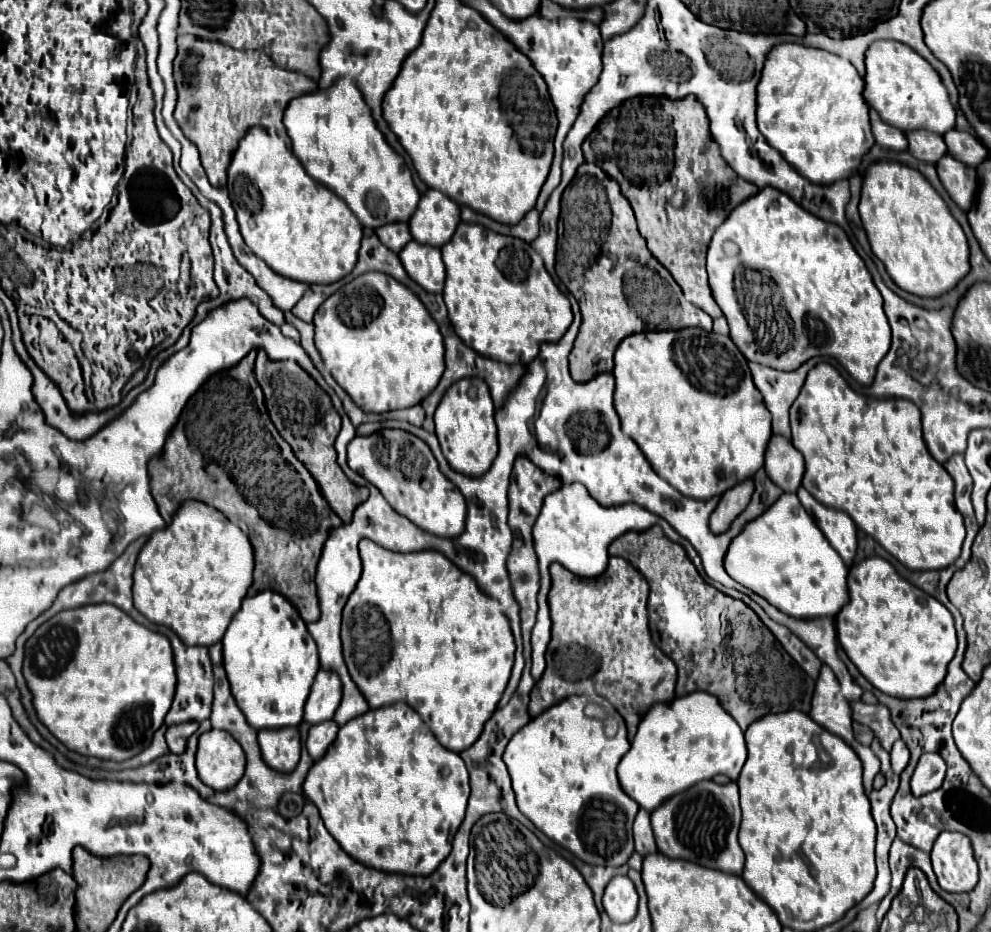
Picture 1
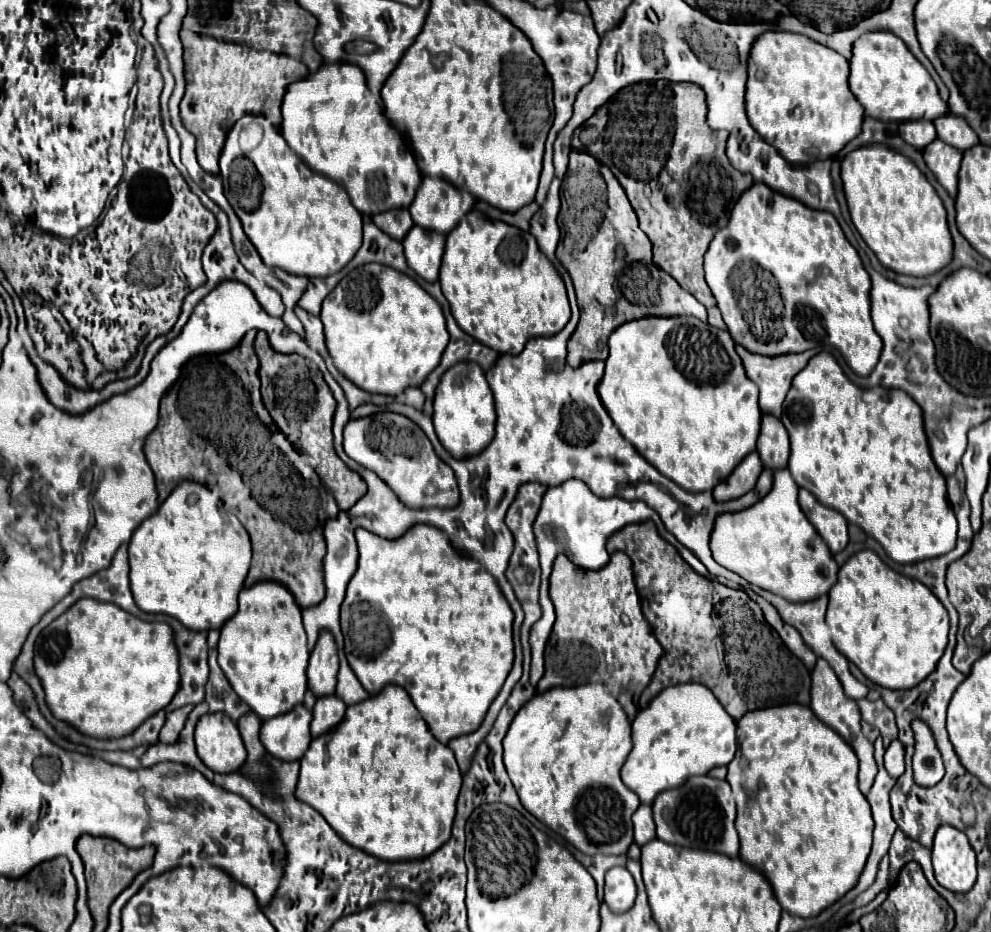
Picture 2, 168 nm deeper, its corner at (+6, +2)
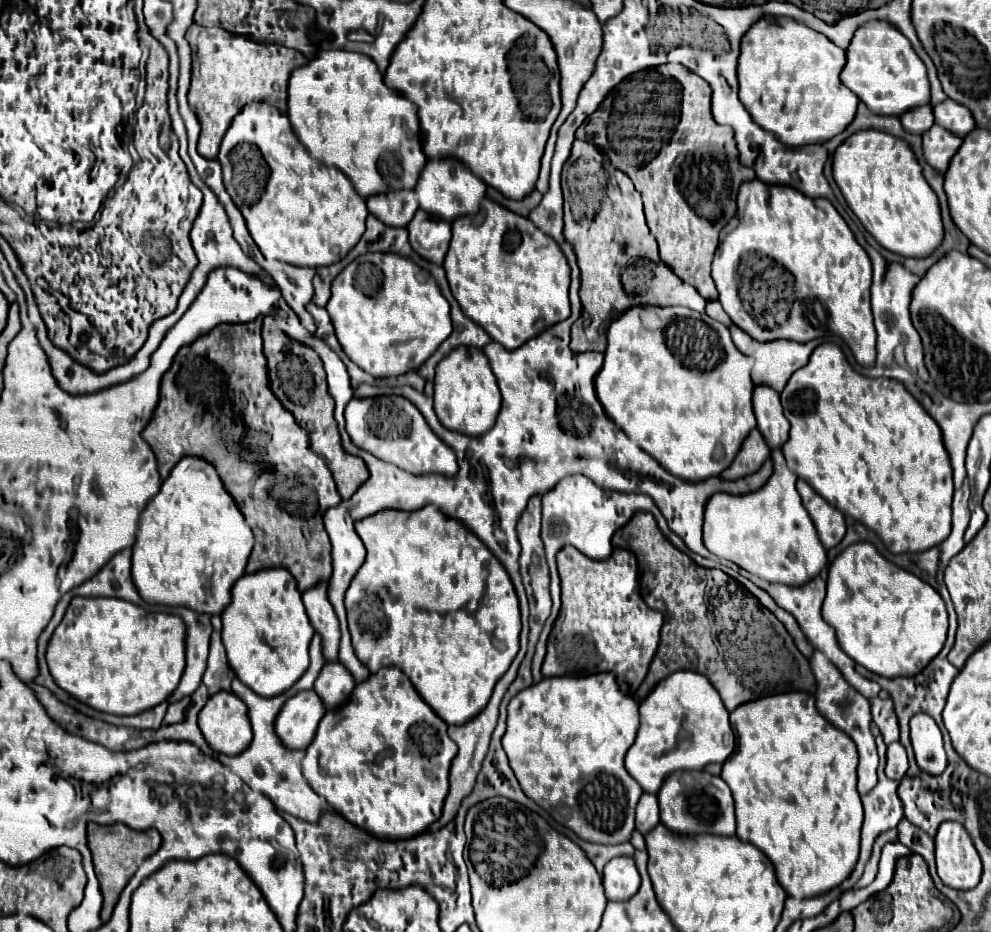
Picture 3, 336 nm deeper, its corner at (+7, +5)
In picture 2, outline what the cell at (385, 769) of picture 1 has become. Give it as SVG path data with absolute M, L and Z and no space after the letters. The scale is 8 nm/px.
M389 685L379 695L347 707L343 721L335 729L311 741L301 759L295 797L317 809L349 845L383 861L415 861L429 857L449 841L461 783L453 751L431 737L407 691Z

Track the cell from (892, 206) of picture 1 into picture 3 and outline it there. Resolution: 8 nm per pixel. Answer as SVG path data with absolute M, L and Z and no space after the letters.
M860 130L848 136L834 152L832 174L862 226L886 250L920 258L942 242L944 226L938 198L924 180L912 148L902 138L880 130Z

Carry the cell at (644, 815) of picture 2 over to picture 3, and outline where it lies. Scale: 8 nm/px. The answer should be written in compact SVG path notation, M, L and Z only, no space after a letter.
M642 794L638 806L636 806L636 830L640 830L642 834L650 832L656 824L660 822L658 816L658 800L654 794Z

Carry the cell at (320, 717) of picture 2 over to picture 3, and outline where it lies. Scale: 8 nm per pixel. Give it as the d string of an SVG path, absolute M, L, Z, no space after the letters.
M340 660L326 662L320 676L314 682L314 690L322 698L326 710L346 702L346 698L348 698L348 694L352 694L354 686L356 686L354 676Z

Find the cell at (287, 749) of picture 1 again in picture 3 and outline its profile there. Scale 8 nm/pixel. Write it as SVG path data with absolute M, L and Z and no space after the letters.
M302 690L292 696L276 718L276 734L284 746L304 750L314 740L316 726L326 714L320 696L314 690Z

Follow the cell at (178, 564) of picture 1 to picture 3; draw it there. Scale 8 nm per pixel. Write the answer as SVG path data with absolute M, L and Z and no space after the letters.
M184 456L164 480L160 492L142 512L136 544L132 548L132 580L142 600L148 604L186 606L206 614L220 614L230 602L234 582L244 574L244 566L252 552L252 542L252 530L238 510L234 498L226 492L214 466L202 458Z

